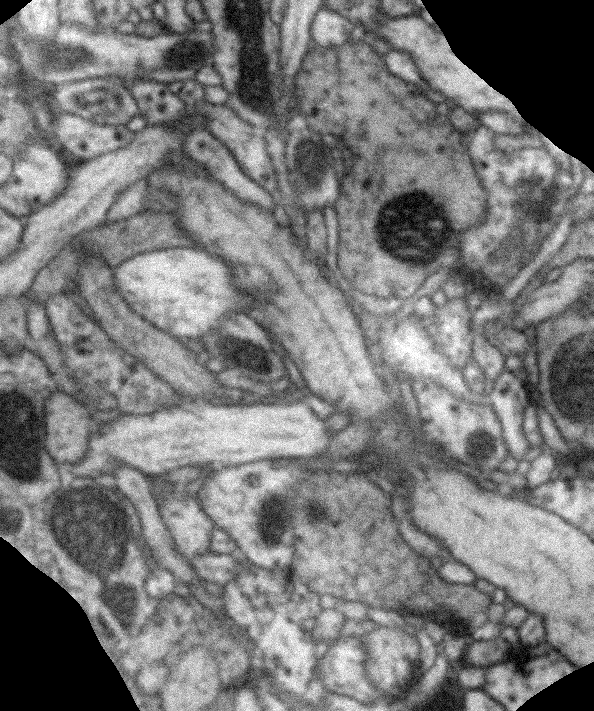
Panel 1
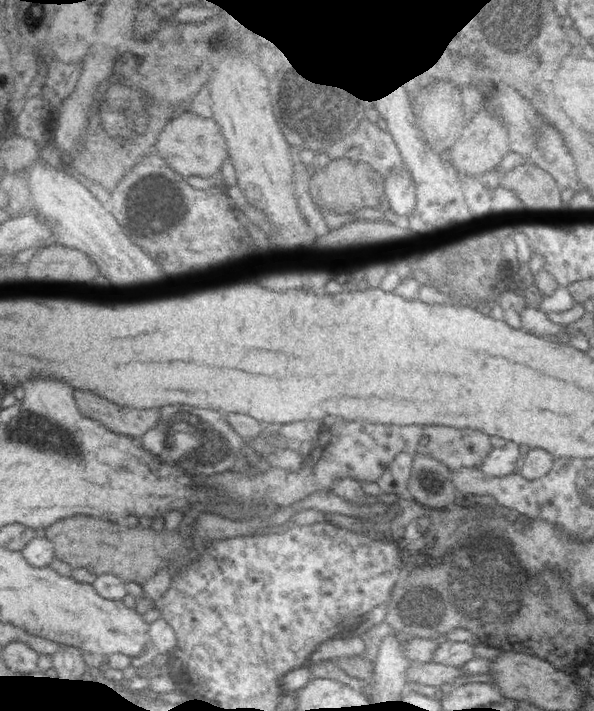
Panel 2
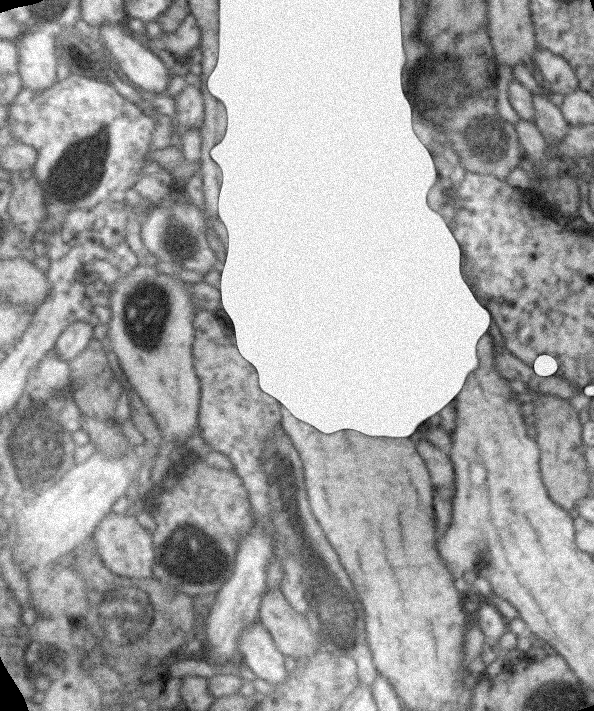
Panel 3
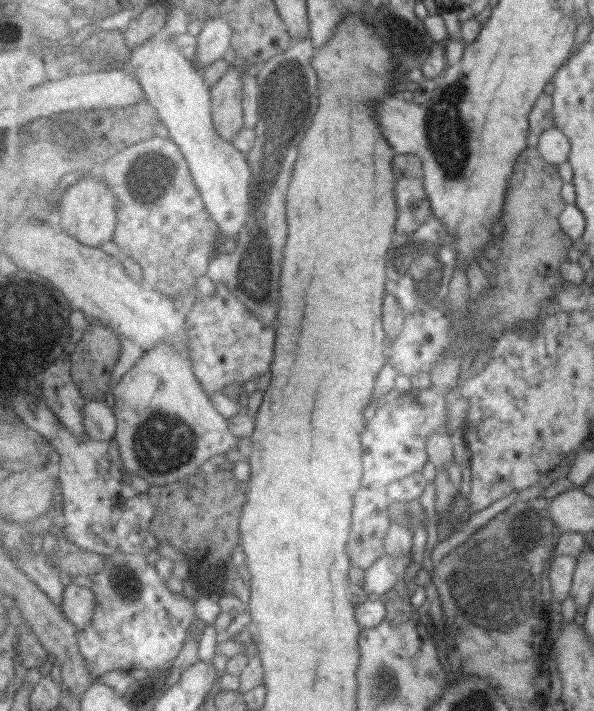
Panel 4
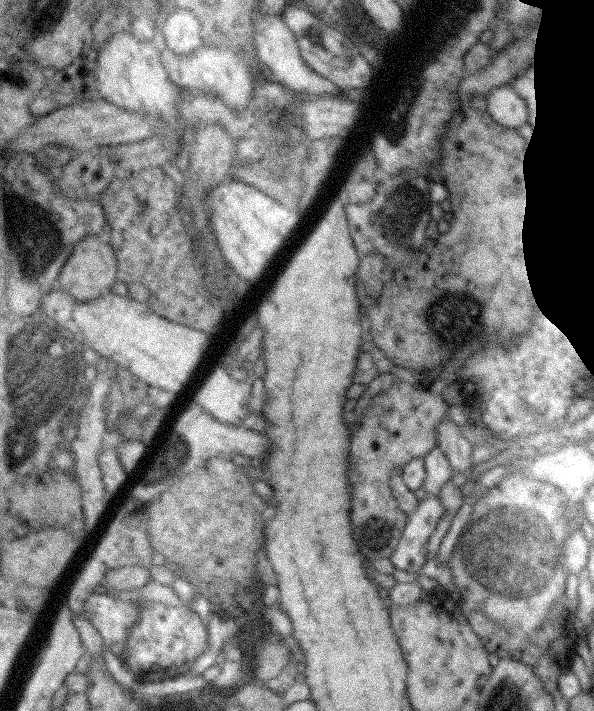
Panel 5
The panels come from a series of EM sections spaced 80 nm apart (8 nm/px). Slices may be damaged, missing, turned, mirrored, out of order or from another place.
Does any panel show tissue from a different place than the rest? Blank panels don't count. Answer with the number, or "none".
none

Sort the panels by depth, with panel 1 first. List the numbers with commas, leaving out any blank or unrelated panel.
1, 5, 4, 2, 3

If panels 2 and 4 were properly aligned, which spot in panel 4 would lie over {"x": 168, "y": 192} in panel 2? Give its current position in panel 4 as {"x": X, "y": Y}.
{"x": 136, "y": 191}

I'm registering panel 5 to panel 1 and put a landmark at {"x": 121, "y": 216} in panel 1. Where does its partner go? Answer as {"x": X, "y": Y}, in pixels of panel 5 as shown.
{"x": 268, "y": 151}

